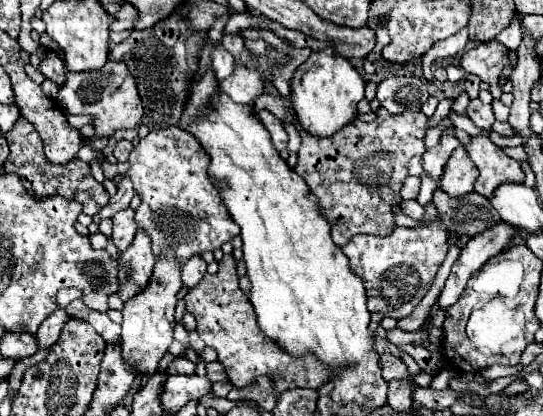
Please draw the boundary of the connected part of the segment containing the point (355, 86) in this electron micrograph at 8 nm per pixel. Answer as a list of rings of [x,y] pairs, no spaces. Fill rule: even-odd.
[[[325,48],[313,52],[291,78],[291,102],[299,124],[313,136],[327,138],[357,118],[357,102],[363,98],[365,82],[355,66],[337,54],[337,50]]]

